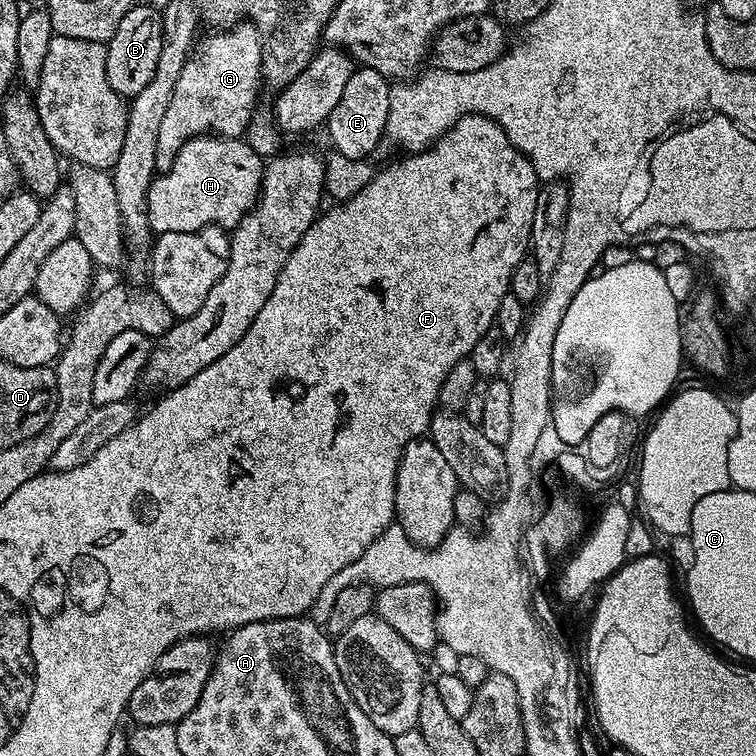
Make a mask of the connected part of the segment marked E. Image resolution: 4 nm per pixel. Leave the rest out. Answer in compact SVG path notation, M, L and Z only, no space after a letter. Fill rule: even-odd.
M357 67L338 106L328 115L326 129L337 153L351 160L363 161L384 140L386 114L390 114L390 81L373 68Z

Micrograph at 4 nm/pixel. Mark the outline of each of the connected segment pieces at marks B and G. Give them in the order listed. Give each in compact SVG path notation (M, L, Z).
M138 2L118 22L118 30L106 41L106 78L117 94L131 98L146 82L154 78L154 66L158 66L158 54L162 50L162 24L164 18L159 8L151 8L147 2Z
M236 22L225 32L216 32L195 45L182 74L174 85L174 95L158 129L156 166L163 170L174 162L178 150L199 136L240 138L254 118L256 99L262 88L264 49L258 29L247 22Z

